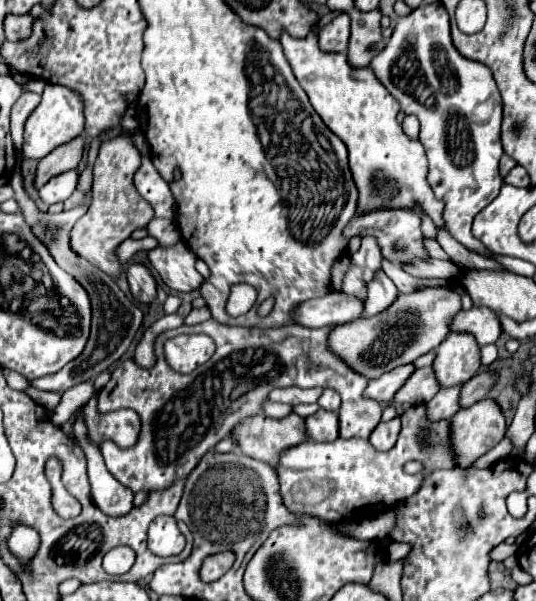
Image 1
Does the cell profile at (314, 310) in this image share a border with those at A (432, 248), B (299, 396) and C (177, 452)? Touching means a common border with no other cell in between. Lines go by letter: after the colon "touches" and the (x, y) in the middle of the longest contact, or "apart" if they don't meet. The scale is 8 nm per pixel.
A: apart
B: apart
C: touches (312, 328)

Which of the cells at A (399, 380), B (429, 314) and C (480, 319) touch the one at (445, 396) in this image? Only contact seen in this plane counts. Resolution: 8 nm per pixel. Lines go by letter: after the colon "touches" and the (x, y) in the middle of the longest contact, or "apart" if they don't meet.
A: apart
B: apart
C: apart

